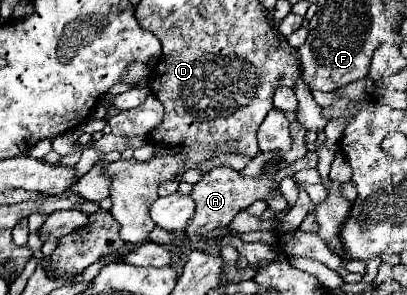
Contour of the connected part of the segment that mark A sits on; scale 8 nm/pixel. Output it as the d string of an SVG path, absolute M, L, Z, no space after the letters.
M308 151L302 159L292 163L291 166L287 166L283 172L277 172L271 178L267 178L265 174L261 174L261 176L241 176L237 170L233 170L229 166L219 166L219 168L213 168L209 172L203 172L201 180L197 184L193 184L191 198L195 200L195 214L193 214L193 218L191 218L189 226L187 226L187 234L189 236L193 236L193 234L207 234L213 228L227 226L237 212L245 210L247 206L251 206L257 200L265 200L268 208L274 212L283 212L287 206L287 201L283 195L281 196L280 192L275 191L273 182L281 180L283 176L289 176L289 174L292 176L303 169L316 168L318 162L317 152Z

